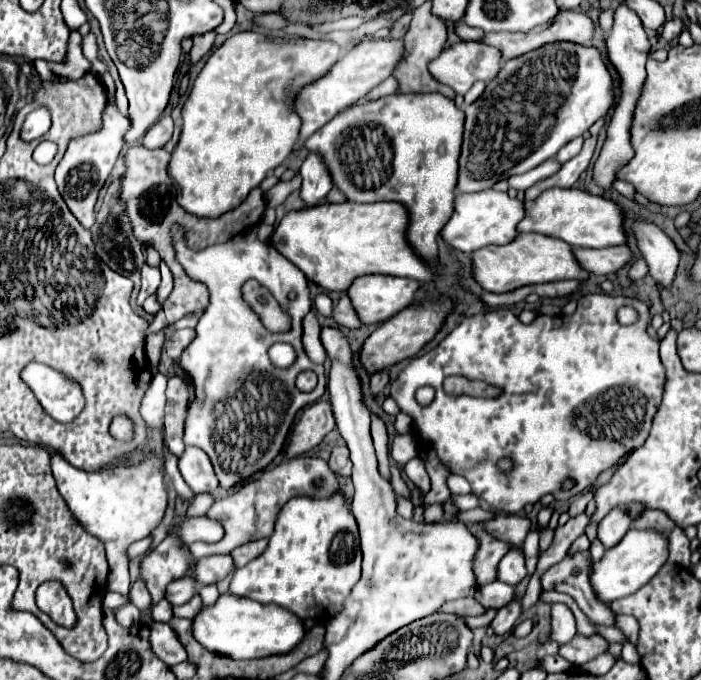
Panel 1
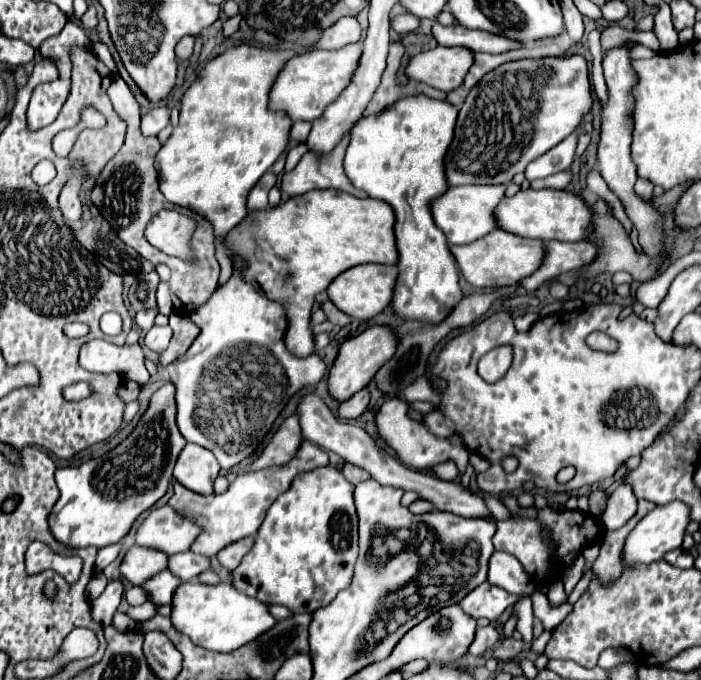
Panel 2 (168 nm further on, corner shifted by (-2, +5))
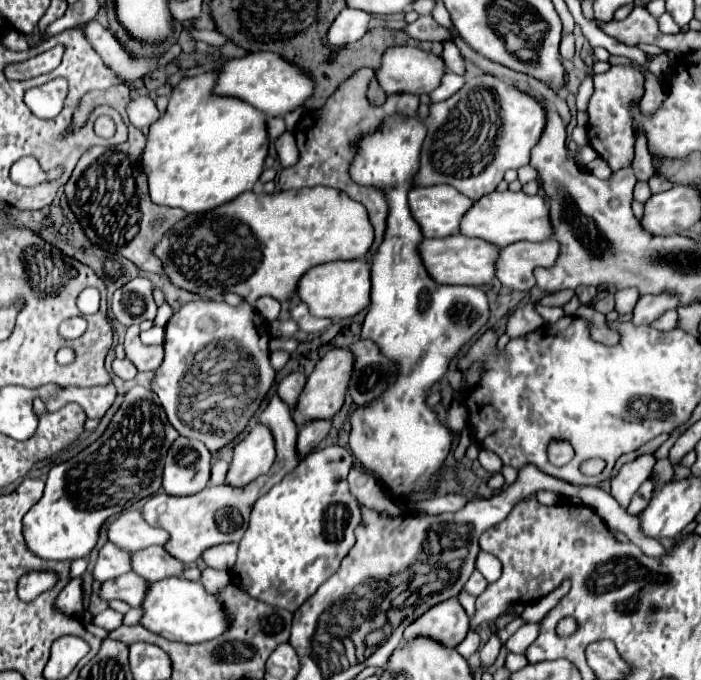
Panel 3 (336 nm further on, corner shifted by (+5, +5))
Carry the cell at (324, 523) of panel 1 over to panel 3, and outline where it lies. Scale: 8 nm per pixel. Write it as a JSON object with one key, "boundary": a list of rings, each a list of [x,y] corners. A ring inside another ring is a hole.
{"boundary":[[[340,445],[316,449],[314,453],[304,457],[300,465],[290,475],[286,475],[284,481],[274,485],[264,497],[254,503],[250,525],[238,547],[236,565],[230,571],[234,585],[238,585],[242,591],[248,591],[248,595],[258,601],[294,613],[306,599],[316,593],[316,589],[326,579],[330,579],[338,571],[342,559],[354,545],[354,527],[360,523],[358,501],[348,491],[346,483],[346,475],[352,463],[352,453],[348,453]]]}

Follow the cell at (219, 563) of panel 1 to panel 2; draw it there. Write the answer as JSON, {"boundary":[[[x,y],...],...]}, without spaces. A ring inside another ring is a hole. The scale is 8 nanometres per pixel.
{"boundary":[[[183,551],[179,555],[171,555],[167,569],[179,577],[181,581],[191,581],[195,577],[199,577],[199,573],[209,569],[209,559],[191,551]]]}

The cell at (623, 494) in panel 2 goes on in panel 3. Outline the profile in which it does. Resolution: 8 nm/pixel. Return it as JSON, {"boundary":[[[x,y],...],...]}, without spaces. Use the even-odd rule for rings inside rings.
{"boundary":[[[640,455],[638,459],[626,463],[618,477],[612,481],[612,489],[610,489],[610,495],[616,499],[616,503],[620,507],[628,507],[630,501],[632,501],[632,495],[638,491],[638,487],[650,477],[652,473],[652,467],[656,463],[656,457],[654,455]]]}

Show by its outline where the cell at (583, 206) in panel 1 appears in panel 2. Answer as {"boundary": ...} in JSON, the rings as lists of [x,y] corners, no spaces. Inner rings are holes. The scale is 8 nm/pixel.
{"boundary":[[[521,189],[517,195],[501,199],[499,207],[495,207],[495,223],[497,229],[515,233],[525,239],[583,241],[587,233],[587,225],[591,223],[591,209],[579,195],[573,195],[569,191]]]}

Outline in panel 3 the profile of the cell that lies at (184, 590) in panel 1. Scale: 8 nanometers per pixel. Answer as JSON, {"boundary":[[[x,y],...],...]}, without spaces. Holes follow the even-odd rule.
{"boundary":[[[130,571],[128,575],[102,583],[100,597],[106,601],[112,601],[112,599],[126,601],[130,607],[142,607],[148,593],[148,585],[150,583],[144,577],[134,575],[134,571]]]}

